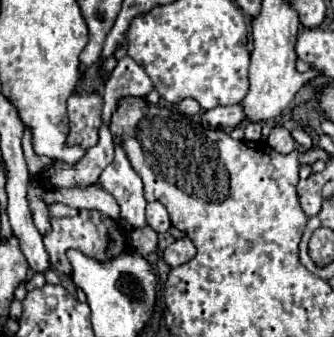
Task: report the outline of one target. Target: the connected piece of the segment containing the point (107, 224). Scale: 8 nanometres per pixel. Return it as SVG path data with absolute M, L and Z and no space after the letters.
M78 210L76 216L66 216L66 218L52 218L50 220L52 230L48 234L44 234L44 246L50 254L50 264L52 268L56 268L60 274L64 276L72 276L72 264L66 256L66 252L70 248L86 254L88 258L94 258L98 262L108 262L112 258L116 258L118 254L128 252L128 242L124 232L118 228L118 224L110 218L104 216L98 210Z

